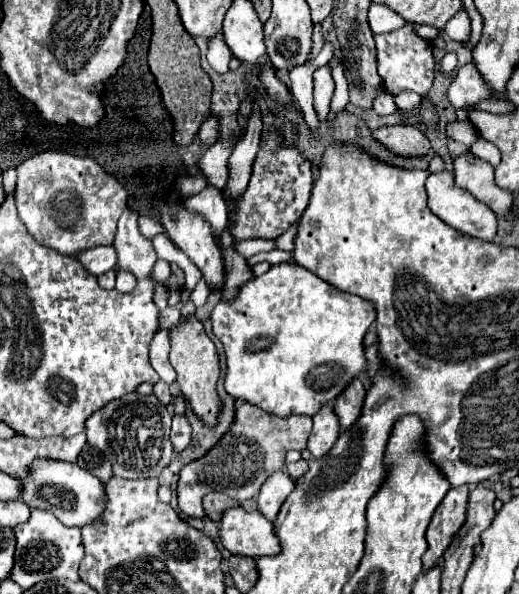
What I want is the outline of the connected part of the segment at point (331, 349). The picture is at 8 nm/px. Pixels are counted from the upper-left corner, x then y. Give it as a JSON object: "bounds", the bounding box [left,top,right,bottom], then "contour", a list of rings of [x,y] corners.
{"bounds":[211,261,377,417],"contour":[[[295,261],[271,265],[265,275],[243,285],[235,301],[221,301],[211,313],[213,335],[223,343],[227,355],[225,389],[235,399],[253,403],[277,417],[315,415],[367,369],[363,339],[375,317],[377,311],[371,301],[333,287]]]}

